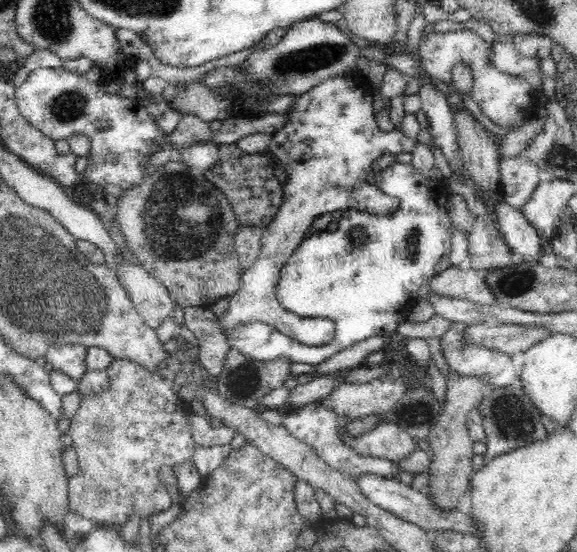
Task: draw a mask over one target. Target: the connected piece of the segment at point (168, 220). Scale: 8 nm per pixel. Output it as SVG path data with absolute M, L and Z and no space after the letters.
M177 157L154 169L143 184L124 191L119 199L112 201L113 211L118 217L118 230L124 234L126 248L154 278L164 283L177 304L209 308L222 297L231 297L240 288L244 270L235 252L239 224L224 194L202 174L194 176L190 173Z

